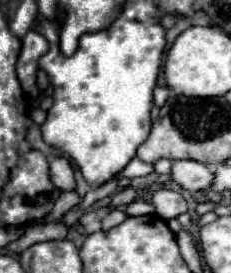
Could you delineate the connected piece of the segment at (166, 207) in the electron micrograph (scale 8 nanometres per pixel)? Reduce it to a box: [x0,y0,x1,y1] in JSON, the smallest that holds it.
[151,188,189,220]

